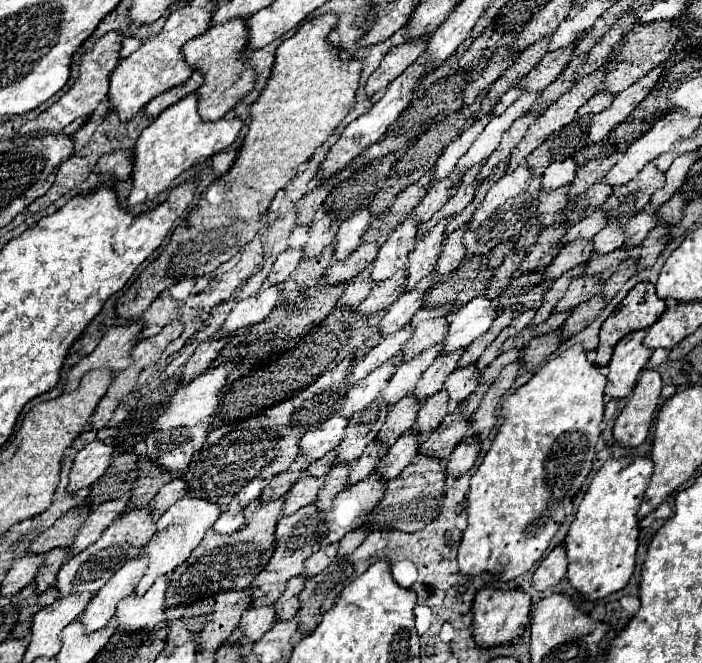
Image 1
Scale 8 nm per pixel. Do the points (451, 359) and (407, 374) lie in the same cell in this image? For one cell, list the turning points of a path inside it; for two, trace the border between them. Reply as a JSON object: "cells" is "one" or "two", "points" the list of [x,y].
{"cells":"two","points":[[410,395],[415,389],[417,382],[421,379],[423,372],[440,355]]}

